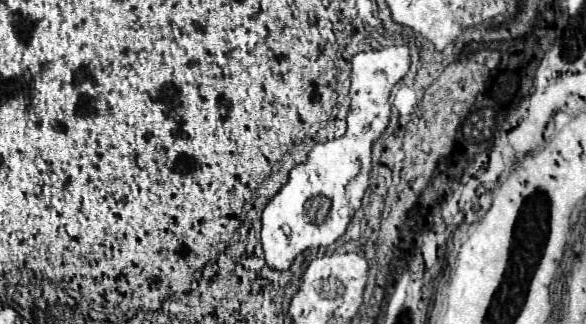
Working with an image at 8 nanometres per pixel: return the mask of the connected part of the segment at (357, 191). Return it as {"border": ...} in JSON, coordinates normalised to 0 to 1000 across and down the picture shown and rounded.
{"border":[[[695,139],[654,145],[643,157],[609,164],[599,219],[599,336],[592,355],[592,404],[582,429],[541,441],[524,497],[497,522],[490,565],[462,608],[449,645],[445,750],[452,806],[466,830],[490,830],[497,806],[527,762],[565,756],[592,707],[602,657],[616,639],[616,614],[630,571],[633,448],[664,386],[667,318],[664,293],[701,201]]]}

